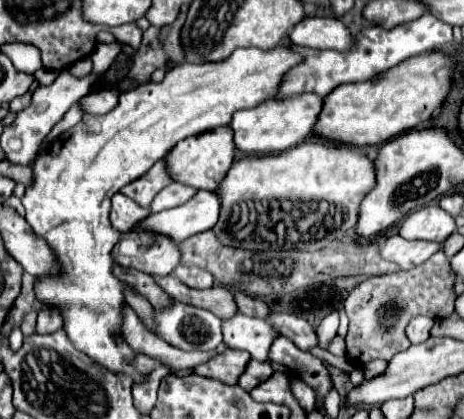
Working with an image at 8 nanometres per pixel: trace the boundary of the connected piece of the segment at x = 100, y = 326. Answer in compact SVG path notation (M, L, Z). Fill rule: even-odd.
M249 47L233 51L231 57L219 63L179 63L163 81L147 81L121 93L117 107L109 113L85 113L75 129L57 137L51 149L37 157L33 177L47 177L47 181L31 181L21 201L33 233L53 249L59 273L39 277L35 281L35 297L59 311L63 329L75 349L113 373L127 373L133 383L147 381L151 369L165 365L143 353L135 353L129 361L119 349L119 341L123 341L123 309L127 305L125 291L135 289L113 275L111 249L119 241L119 231L109 221L111 195L147 173L181 139L229 125L235 111L271 99L283 73L299 61L301 55L289 47L271 51Z

